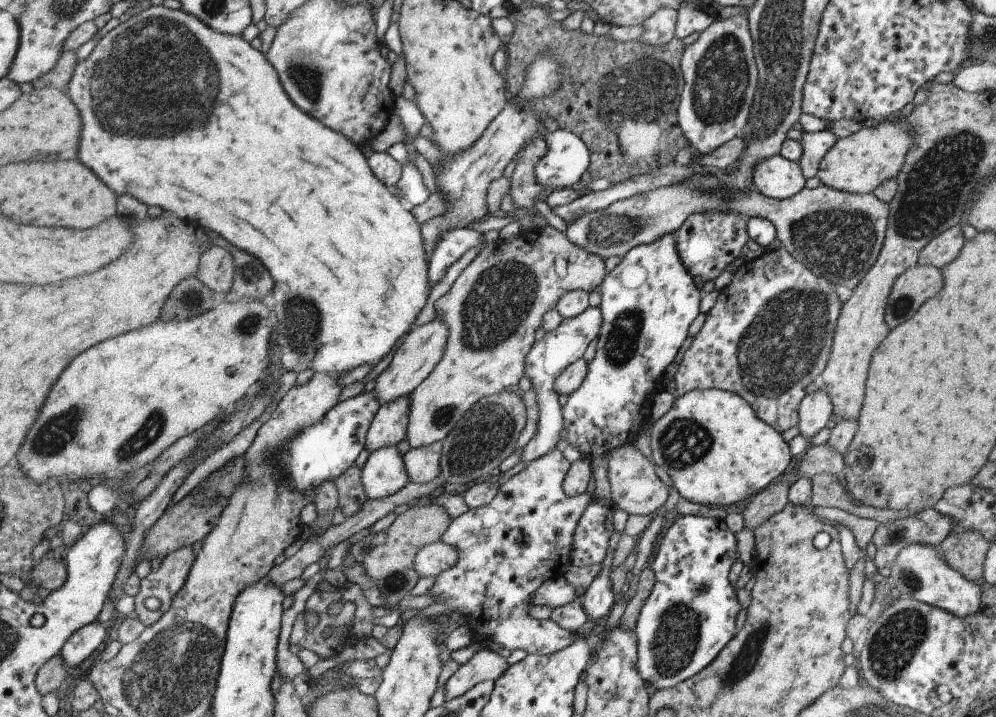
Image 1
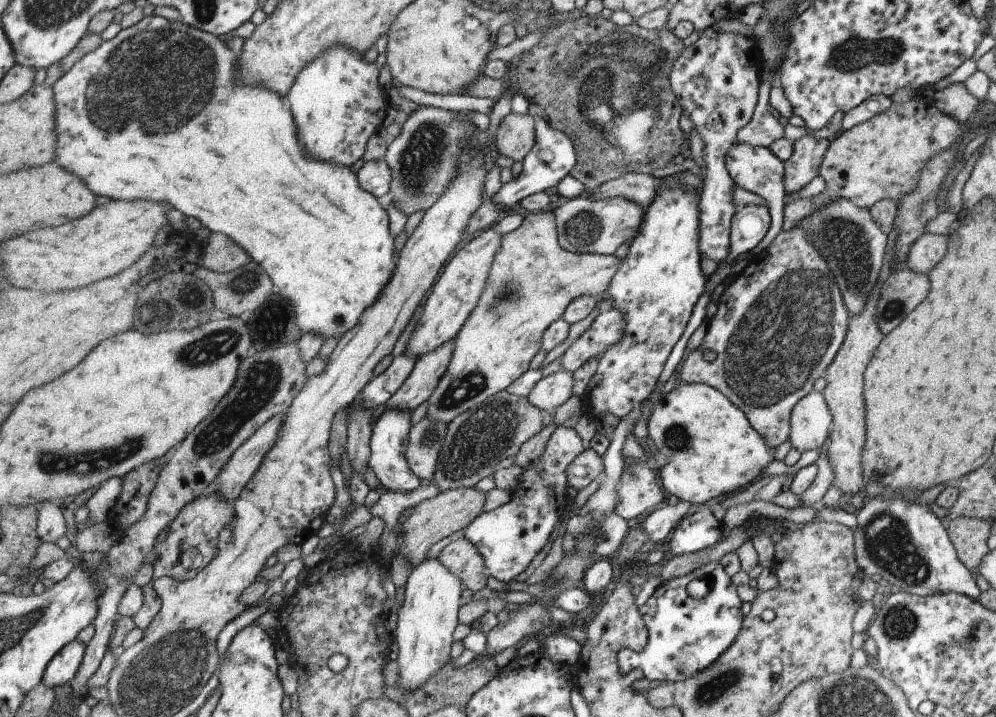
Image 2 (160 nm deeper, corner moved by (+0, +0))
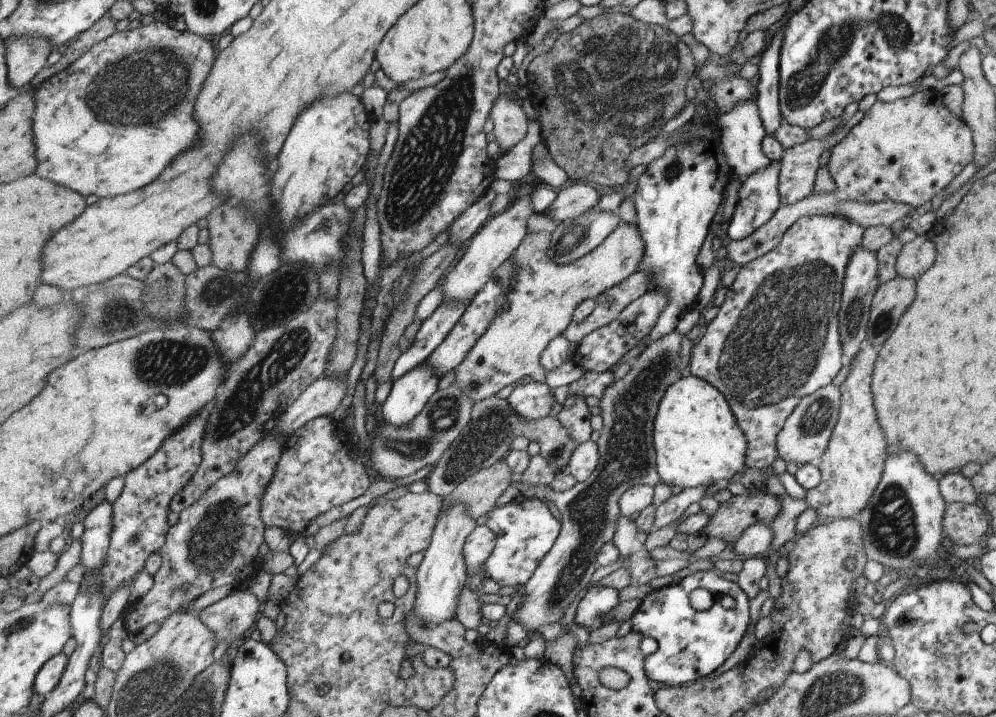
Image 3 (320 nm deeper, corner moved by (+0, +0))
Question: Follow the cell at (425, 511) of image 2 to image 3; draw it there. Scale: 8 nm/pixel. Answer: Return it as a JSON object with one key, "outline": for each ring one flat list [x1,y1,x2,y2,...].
{"outline":[[507,458,498,460,493,466,483,468,475,476,467,478,444,500,442,512,453,503,467,503,477,519,497,506,501,494,517,480]]}

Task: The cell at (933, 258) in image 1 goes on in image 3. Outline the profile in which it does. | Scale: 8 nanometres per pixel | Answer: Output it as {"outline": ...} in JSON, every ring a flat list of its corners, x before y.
{"outline":[[916,235,913,240,901,245,894,264,896,276,915,280,933,264,933,260,935,260,935,250,929,235]]}

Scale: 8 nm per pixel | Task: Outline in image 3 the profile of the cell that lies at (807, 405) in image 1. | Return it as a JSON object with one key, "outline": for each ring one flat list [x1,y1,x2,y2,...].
{"outline":[[829,383,800,398,799,404,783,421,783,426,775,437,777,457,785,464,796,464,798,467,819,458,826,449,829,437,836,423,840,405,840,390,837,385]]}

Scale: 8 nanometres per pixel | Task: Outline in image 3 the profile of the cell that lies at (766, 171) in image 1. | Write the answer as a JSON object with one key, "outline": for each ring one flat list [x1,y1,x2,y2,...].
{"outline":[[754,98,743,99,735,103,728,111,717,117,715,124,720,132,724,154,727,154,728,165,734,168,734,173,739,180,751,176,752,172,769,164,770,160,760,149,761,139,767,133,759,118]]}

